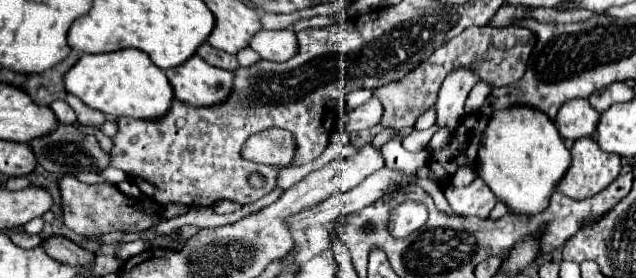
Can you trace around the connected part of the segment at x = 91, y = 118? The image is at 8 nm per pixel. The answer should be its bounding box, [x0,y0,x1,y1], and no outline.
[66,93,106,127]

